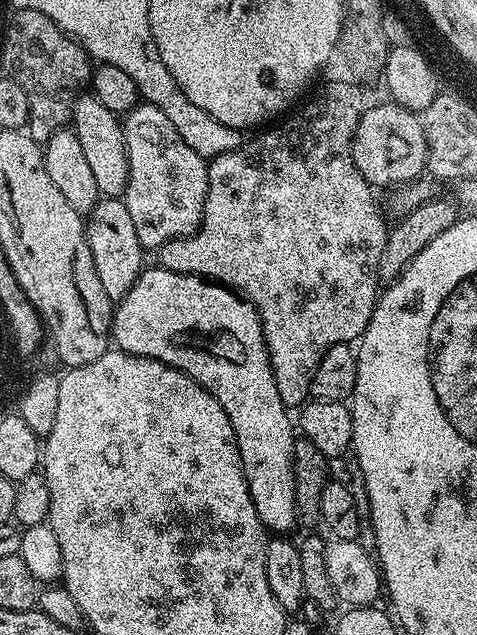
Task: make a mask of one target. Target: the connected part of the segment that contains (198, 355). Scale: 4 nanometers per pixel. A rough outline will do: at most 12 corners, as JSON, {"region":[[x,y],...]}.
{"region":[[144,269],[114,345],[225,408],[261,524],[296,529],[289,407],[255,305]]}

